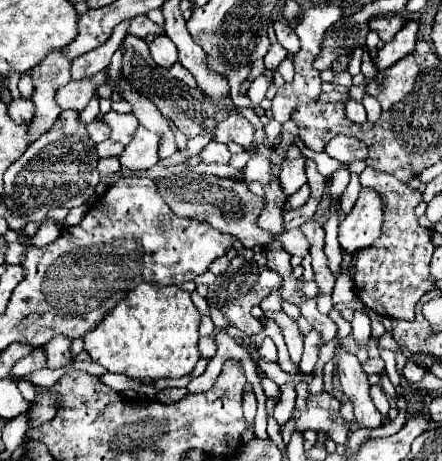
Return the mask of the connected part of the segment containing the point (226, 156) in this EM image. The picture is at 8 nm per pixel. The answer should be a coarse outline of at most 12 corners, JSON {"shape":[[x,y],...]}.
{"shape":[[214,140],[202,150],[206,164],[228,164],[230,150]]}

